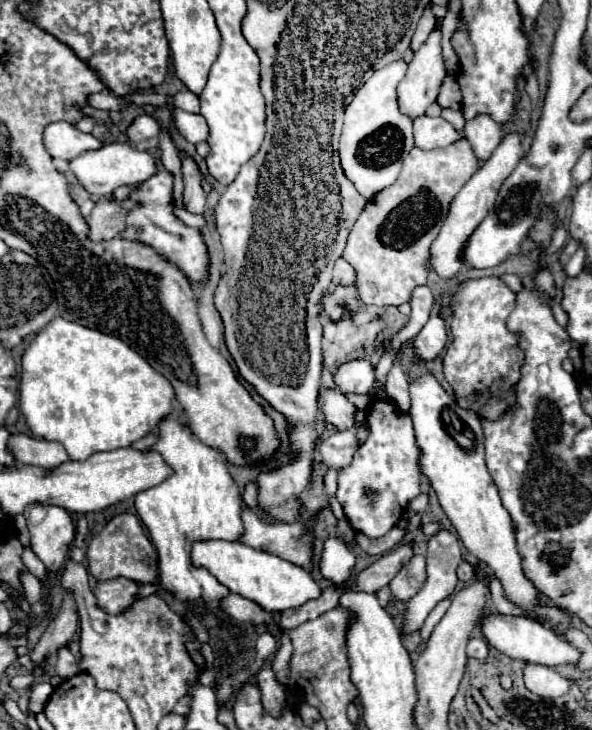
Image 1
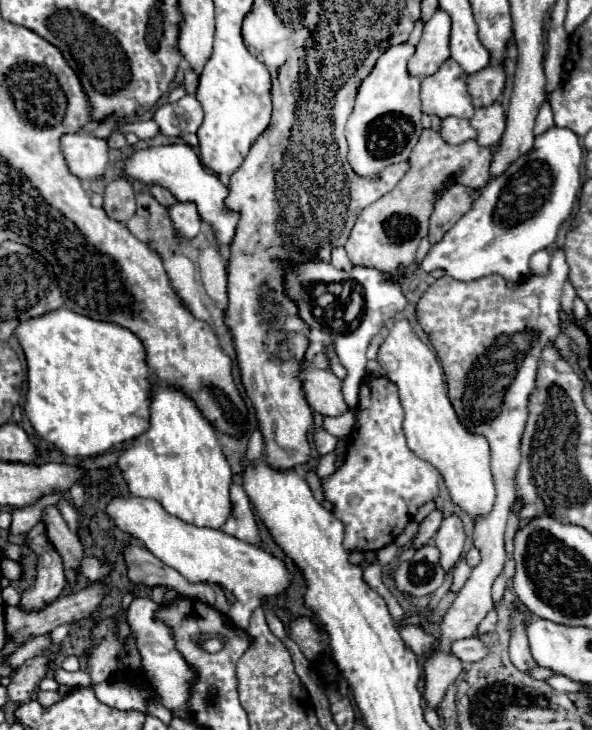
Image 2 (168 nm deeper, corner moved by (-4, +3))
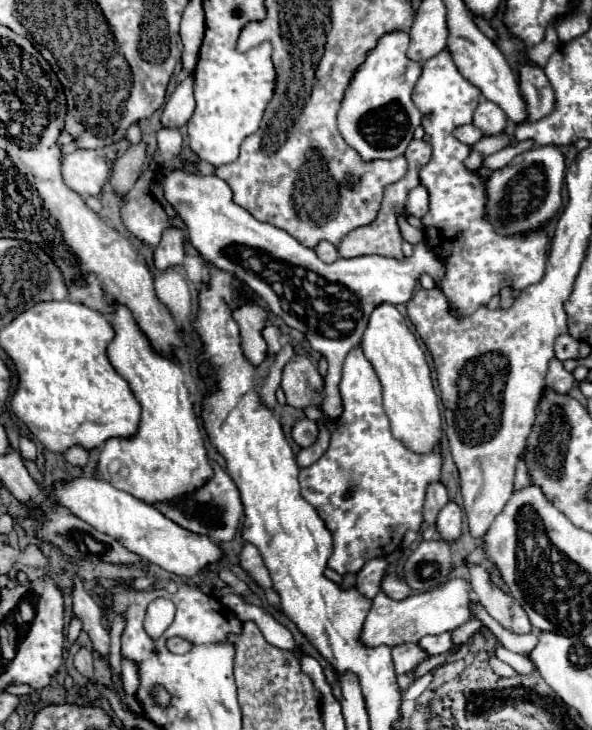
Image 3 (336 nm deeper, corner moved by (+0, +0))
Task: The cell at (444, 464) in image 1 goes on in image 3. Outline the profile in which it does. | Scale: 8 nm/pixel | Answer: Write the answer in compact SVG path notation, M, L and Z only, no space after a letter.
M382 303L382 307L374 309L362 337L362 351L380 377L384 409L390 419L392 435L414 453L432 453L442 441L440 399L434 391L426 353L418 345L414 333L408 329L406 317L402 317L394 305Z

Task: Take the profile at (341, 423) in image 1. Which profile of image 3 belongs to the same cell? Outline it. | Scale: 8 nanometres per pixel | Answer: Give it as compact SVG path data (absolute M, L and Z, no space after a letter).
M294 355L284 367L282 389L288 405L296 409L322 407L324 403L324 377L304 355Z

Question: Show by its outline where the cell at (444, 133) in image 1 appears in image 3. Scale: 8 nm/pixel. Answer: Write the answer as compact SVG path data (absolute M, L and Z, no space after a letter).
M460 125L460 127L456 127L456 129L452 131L452 135L454 135L458 141L466 143L466 145L474 145L474 143L482 137L482 133L480 133L474 125Z

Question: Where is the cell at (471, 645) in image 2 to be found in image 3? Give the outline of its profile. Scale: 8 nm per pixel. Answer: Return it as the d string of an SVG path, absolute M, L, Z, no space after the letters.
M402 643L392 649L392 659L394 659L394 667L398 675L414 671L428 657L430 655L418 643Z

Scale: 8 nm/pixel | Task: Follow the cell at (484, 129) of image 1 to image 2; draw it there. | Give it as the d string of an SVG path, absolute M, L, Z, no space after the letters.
M494 102L490 106L476 108L476 114L470 118L470 124L478 130L476 142L480 146L496 146L506 128L504 106L500 102Z

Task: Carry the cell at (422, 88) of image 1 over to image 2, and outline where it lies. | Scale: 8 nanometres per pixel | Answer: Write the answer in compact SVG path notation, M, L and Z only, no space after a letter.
M436 10L434 16L424 24L416 52L408 62L408 72L414 76L434 74L444 60L450 58L450 16L444 10Z

